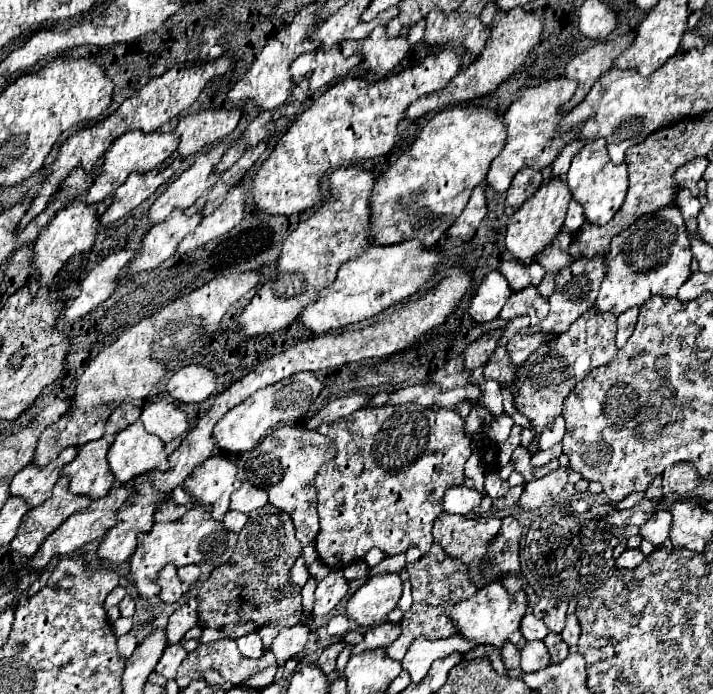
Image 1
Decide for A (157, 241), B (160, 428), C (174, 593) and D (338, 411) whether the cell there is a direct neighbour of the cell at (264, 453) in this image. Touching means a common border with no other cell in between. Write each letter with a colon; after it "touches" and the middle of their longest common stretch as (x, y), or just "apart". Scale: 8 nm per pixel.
A: apart
B: apart
C: apart
D: touches (308, 428)

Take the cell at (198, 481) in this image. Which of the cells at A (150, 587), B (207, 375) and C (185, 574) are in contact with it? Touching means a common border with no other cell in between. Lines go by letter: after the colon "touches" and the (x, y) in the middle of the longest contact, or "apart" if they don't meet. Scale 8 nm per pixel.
A: touches (211, 510)
B: apart
C: apart

